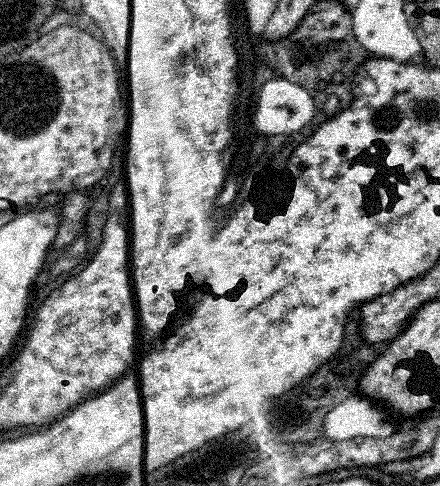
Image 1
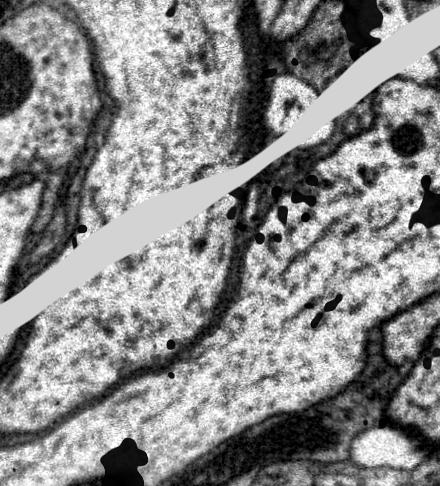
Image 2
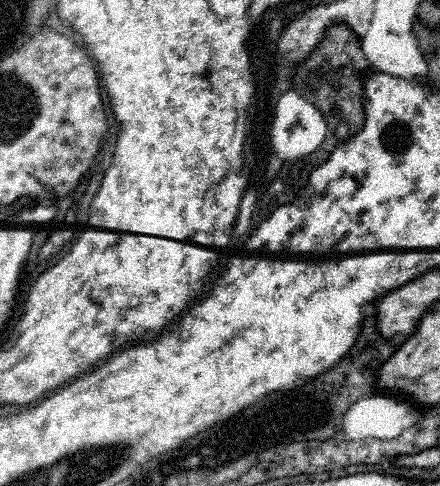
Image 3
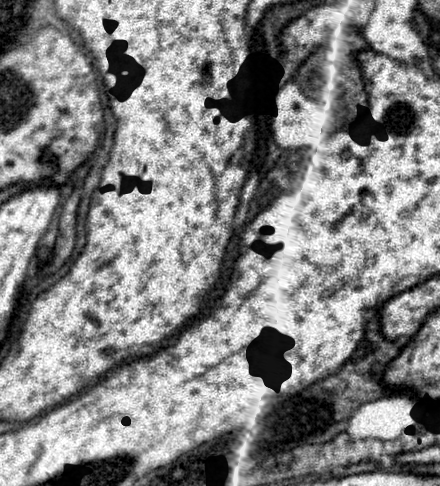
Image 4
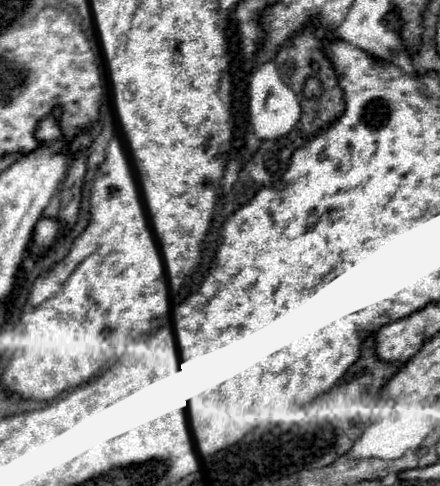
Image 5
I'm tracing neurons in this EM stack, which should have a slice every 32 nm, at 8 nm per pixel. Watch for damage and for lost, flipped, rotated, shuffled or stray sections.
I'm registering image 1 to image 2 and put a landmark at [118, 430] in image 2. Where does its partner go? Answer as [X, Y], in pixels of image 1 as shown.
[122, 421]

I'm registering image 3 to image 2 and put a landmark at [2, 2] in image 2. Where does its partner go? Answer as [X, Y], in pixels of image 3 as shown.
[11, 27]

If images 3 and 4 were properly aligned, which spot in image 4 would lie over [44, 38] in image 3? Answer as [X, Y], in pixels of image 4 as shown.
[43, 34]

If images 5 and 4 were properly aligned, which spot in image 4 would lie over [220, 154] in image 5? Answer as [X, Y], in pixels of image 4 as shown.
[243, 163]

